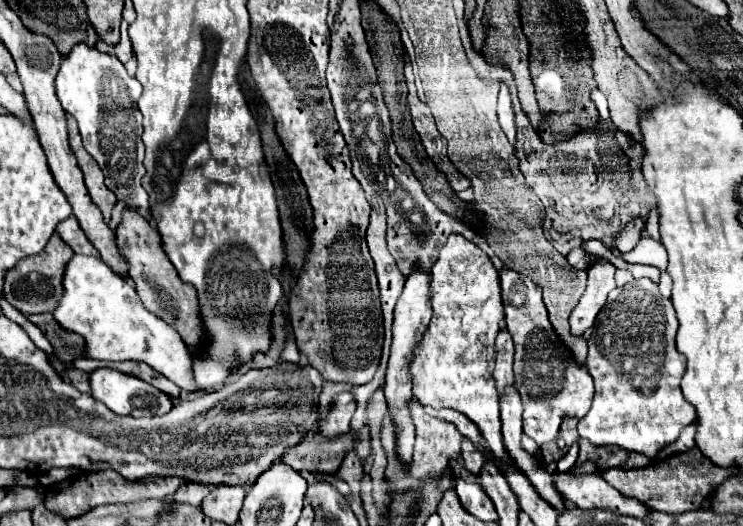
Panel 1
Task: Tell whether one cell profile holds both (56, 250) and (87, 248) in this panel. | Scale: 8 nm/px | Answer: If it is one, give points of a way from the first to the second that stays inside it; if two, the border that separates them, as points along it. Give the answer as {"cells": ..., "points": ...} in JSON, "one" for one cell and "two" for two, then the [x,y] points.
{"cells":"two","points":[[55,233],[75,253]]}

